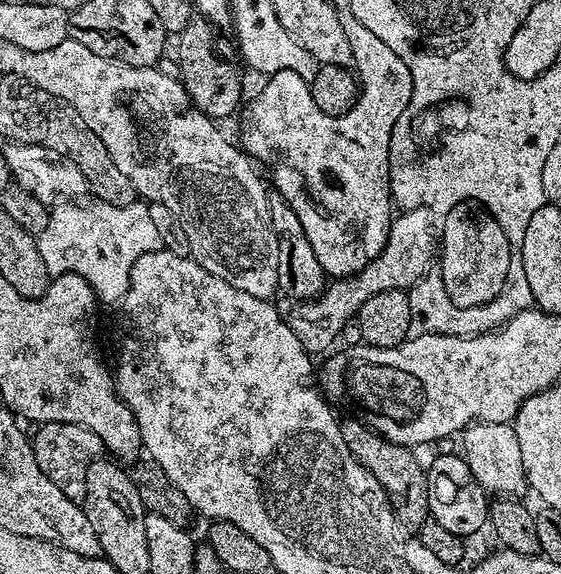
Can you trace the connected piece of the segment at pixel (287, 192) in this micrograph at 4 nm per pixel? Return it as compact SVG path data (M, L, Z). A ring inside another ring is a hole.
M375 41L370 43L370 54L364 58L362 66L362 74L360 73L360 93L358 102L352 107L347 114L339 118L328 116L324 112L320 112L320 108L316 108L316 104L312 100L312 92L307 79L303 77L297 70L280 70L275 74L269 75L265 79L266 82L259 92L258 98L254 98L250 102L250 107L246 110L246 119L242 122L242 142L240 146L243 151L255 163L266 165L266 170L270 173L270 178L274 181L273 189L288 204L288 208L292 208L292 212L296 212L296 216L300 218L302 231L304 236L308 236L308 244L312 244L312 252L316 252L316 260L320 260L320 268L324 268L324 272L331 279L348 278L352 274L358 274L372 260L376 260L376 256L380 256L380 252L384 248L384 244L390 235L390 224L392 221L392 199L390 196L390 134L394 130L395 123L399 122L402 117L411 109L410 101L412 100L412 72L408 72L408 64L404 64L404 60L394 57L394 53L386 49L383 42Z

